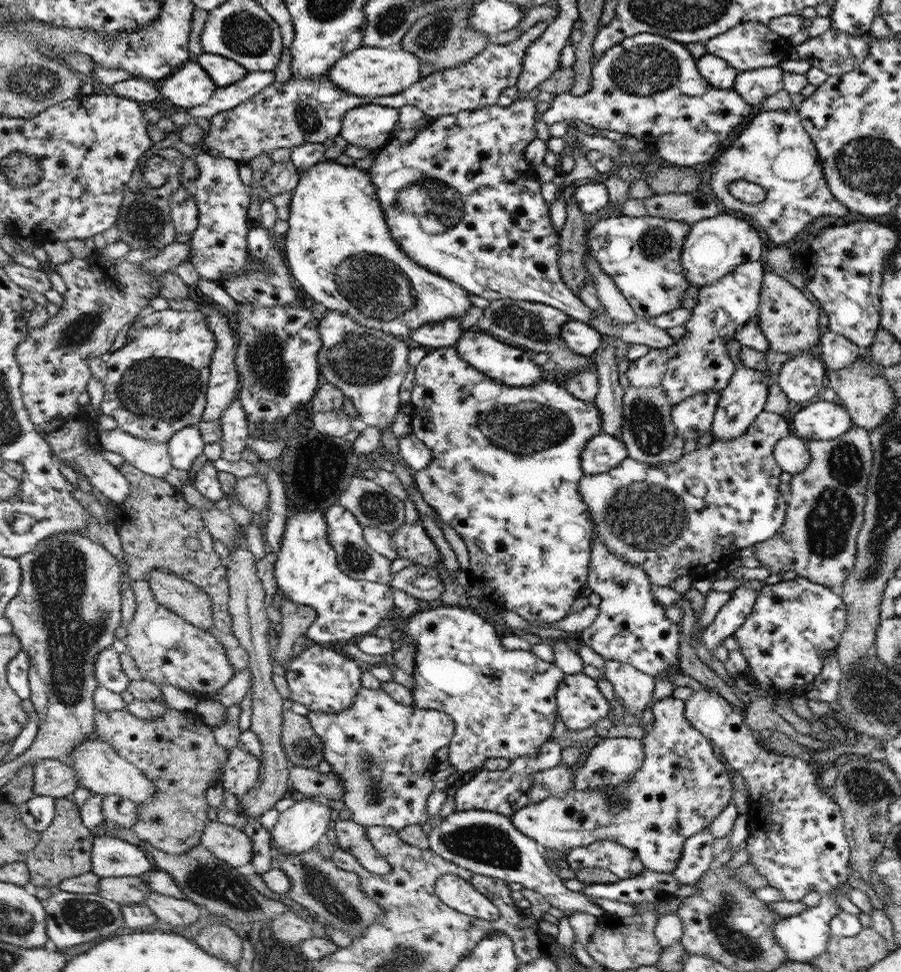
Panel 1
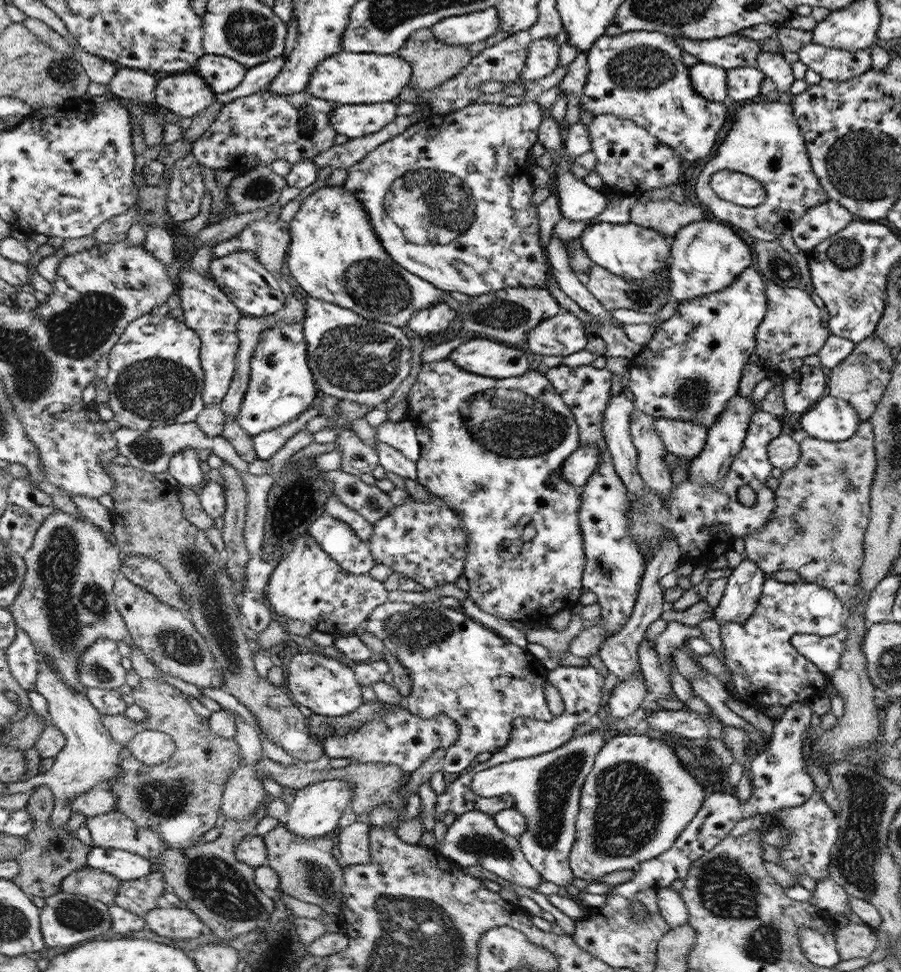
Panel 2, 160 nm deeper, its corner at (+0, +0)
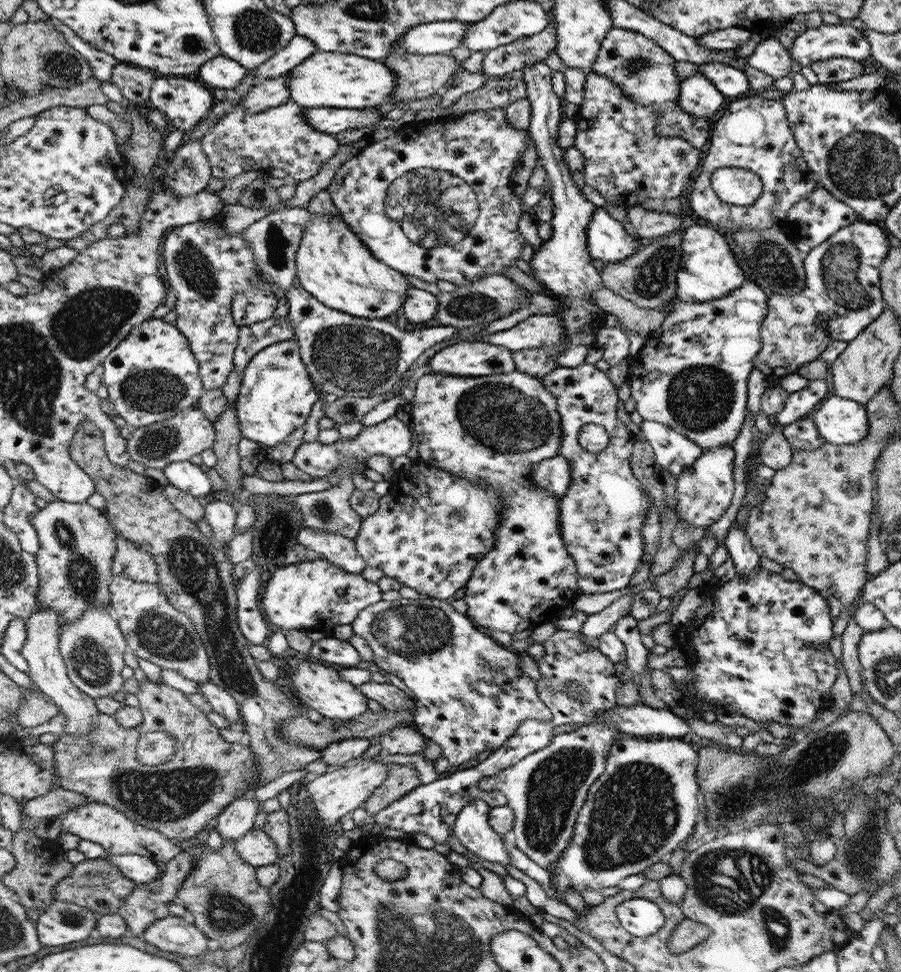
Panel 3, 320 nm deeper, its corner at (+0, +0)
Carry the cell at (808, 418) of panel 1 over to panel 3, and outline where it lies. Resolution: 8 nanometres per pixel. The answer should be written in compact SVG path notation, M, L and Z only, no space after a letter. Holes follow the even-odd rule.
M833 395L813 413L813 423L830 444L854 444L868 436L866 408L855 400Z

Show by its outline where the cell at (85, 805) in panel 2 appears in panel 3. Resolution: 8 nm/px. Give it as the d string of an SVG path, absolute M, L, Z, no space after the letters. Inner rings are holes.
M61 786L55 787L55 790L47 792L47 794L21 803L21 814L23 814L21 816L35 821L50 819L88 801L92 800L83 794L66 790Z

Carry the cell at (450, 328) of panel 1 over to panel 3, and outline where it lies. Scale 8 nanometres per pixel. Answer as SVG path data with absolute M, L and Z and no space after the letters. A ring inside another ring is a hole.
M410 287L407 290L406 299L402 310L407 318L414 324L432 325L439 301L430 292L416 287Z

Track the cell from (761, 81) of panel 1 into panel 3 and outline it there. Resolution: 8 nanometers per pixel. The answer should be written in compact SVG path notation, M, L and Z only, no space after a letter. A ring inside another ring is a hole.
M706 63L699 65L699 72L712 82L724 96L743 98L753 93L742 69L731 65Z

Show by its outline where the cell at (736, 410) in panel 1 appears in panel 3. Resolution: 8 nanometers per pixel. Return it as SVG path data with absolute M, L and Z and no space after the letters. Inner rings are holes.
M725 444L716 448L708 448L699 459L677 477L677 505L675 513L684 526L698 528L709 527L728 510L734 494L734 451L733 444Z

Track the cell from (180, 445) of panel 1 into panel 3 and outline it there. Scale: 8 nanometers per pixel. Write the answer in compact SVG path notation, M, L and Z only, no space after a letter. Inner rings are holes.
M188 460L169 464L163 471L170 485L196 497L210 494L213 490L206 473Z

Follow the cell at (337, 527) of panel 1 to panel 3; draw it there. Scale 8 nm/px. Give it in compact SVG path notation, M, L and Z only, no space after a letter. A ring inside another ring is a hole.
M304 527L298 533L297 543L319 552L328 562L353 575L357 575L367 567L367 561L360 556L355 539L341 534Z

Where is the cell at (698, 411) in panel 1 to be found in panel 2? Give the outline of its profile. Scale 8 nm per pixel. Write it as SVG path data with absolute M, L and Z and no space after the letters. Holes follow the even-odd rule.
M660 418L656 419L653 425L662 439L665 450L681 459L694 459L707 444L708 428L703 424Z

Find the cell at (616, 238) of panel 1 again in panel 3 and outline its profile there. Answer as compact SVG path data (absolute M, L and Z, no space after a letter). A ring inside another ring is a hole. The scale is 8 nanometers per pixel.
M596 207L596 214L587 226L587 244L592 258L614 264L632 256L645 242L640 238L636 241L620 221L612 218L603 207Z

